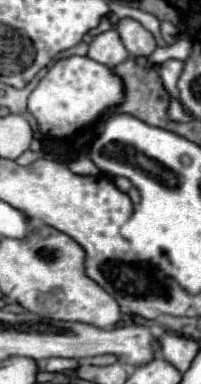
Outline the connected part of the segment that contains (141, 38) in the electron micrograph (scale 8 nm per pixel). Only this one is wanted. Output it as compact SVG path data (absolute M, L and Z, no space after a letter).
M129 17L117 21L117 33L121 35L121 41L123 45L127 47L127 51L131 55L143 55L143 57L149 57L155 49L157 49L157 43L155 43L155 37L139 23L139 21L133 21Z

